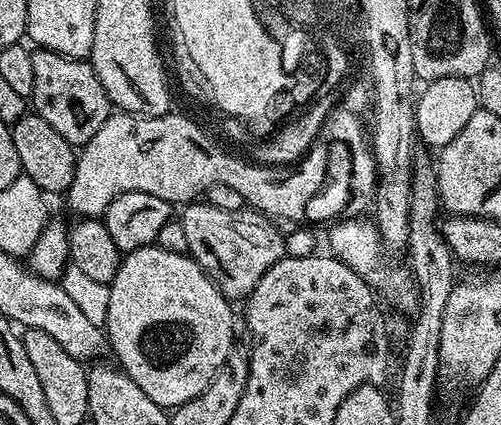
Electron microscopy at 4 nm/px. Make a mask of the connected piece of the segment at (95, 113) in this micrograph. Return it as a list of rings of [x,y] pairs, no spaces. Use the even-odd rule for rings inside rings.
[[[41,50],[32,63],[33,92],[31,95],[32,109],[51,128],[59,132],[68,145],[80,148],[103,128],[103,124],[109,119],[111,105],[99,76],[93,70],[92,61],[87,60],[83,66],[73,66],[76,58],[64,58],[62,54],[53,54],[49,50]]]

